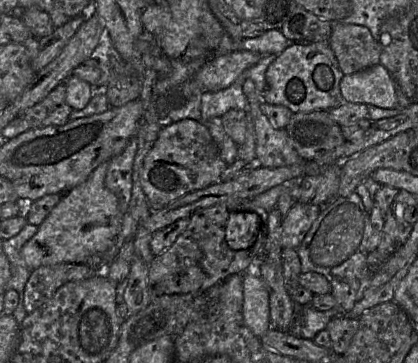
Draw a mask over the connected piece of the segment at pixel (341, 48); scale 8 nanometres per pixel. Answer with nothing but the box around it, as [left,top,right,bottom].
[329,22,383,75]

